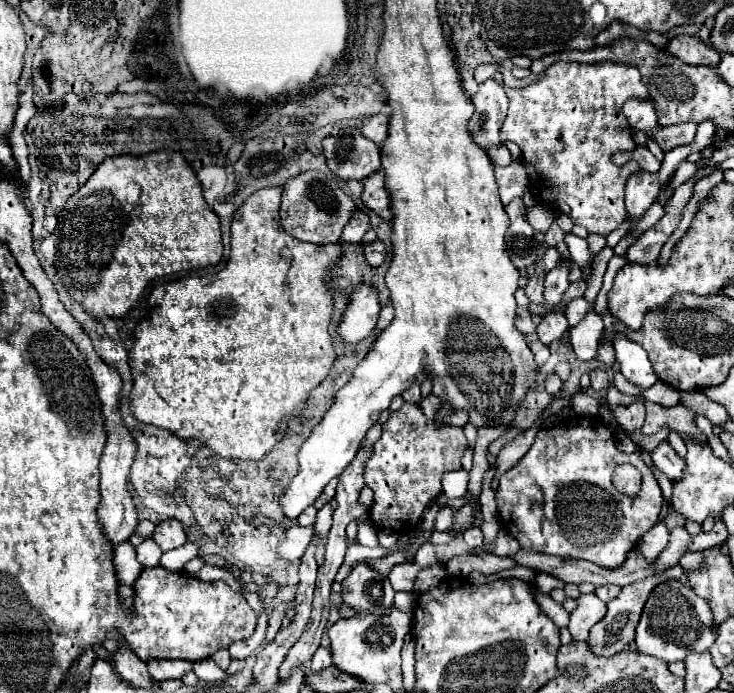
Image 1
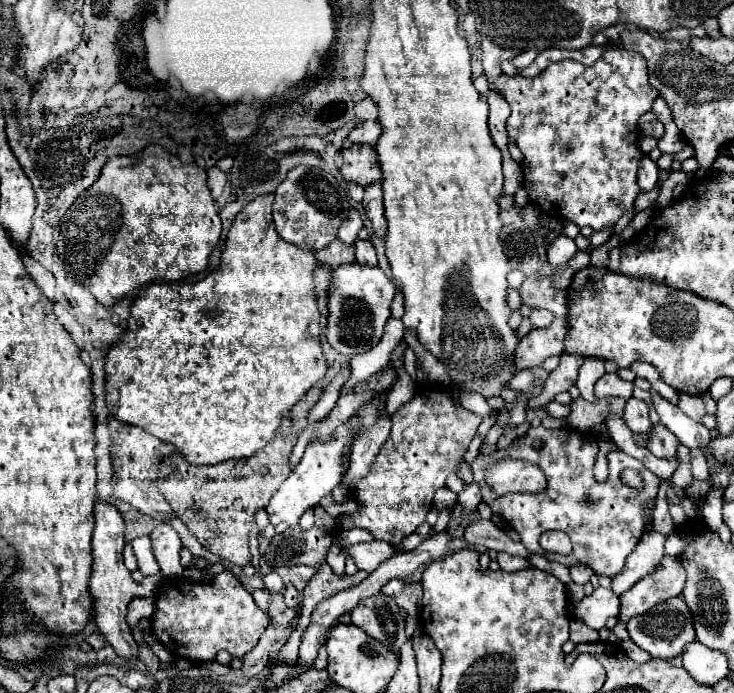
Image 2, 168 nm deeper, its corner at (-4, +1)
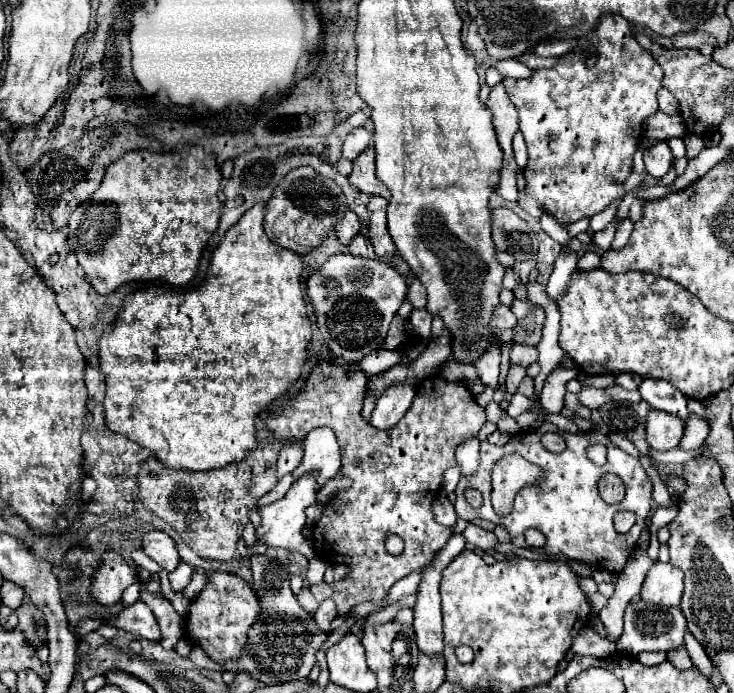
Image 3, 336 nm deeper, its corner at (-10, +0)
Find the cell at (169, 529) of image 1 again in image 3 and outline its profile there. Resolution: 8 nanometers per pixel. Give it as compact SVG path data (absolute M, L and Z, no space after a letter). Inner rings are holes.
M164 531L146 533L142 541L142 549L150 559L154 559L166 571L174 571L180 563L180 555L174 539Z

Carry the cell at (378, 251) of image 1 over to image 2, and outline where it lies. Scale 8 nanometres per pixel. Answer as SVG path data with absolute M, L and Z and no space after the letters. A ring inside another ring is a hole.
M358 240L358 242L354 244L354 248L356 248L356 252L354 252L356 262L366 264L366 266L378 266L376 250L374 250L374 246L372 246L370 240Z

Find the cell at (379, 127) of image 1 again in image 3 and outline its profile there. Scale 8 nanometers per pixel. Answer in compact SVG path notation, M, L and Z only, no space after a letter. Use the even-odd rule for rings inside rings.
M358 127L358 129L352 129L344 141L344 149L342 149L342 155L346 159L356 159L366 147L372 145L372 131L366 129L366 127Z

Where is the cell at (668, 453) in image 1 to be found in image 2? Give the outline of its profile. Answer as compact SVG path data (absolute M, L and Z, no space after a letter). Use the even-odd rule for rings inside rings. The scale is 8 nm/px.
M654 424L650 428L650 438L648 438L648 450L658 456L658 458L672 458L676 454L676 446L678 446L678 438L674 438L674 434L670 434L670 430L666 430L666 426L662 424Z

